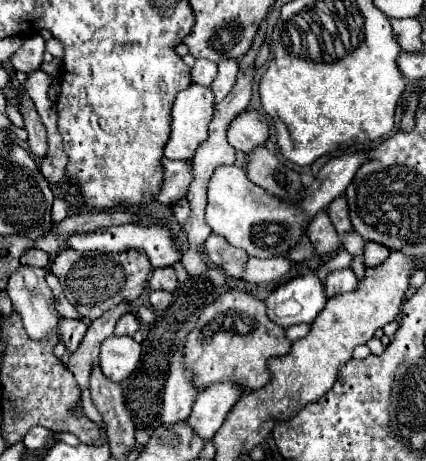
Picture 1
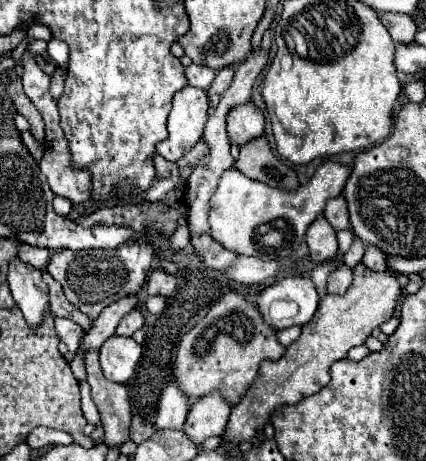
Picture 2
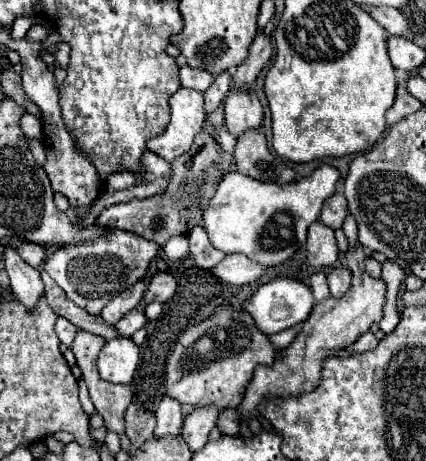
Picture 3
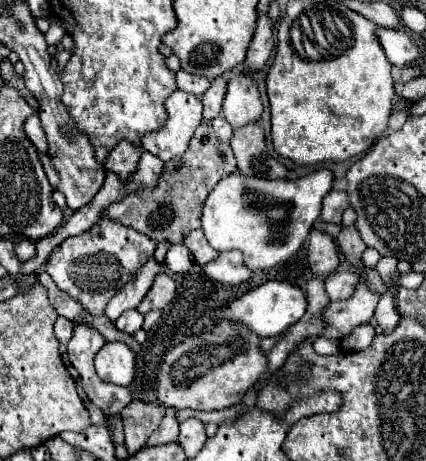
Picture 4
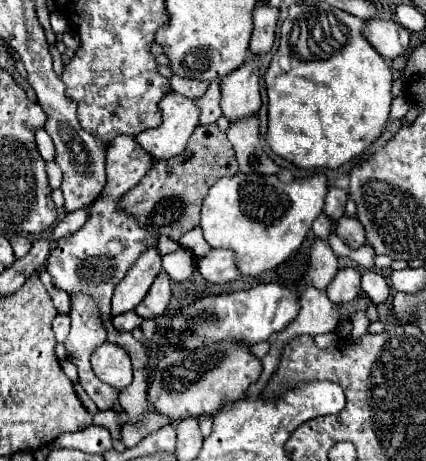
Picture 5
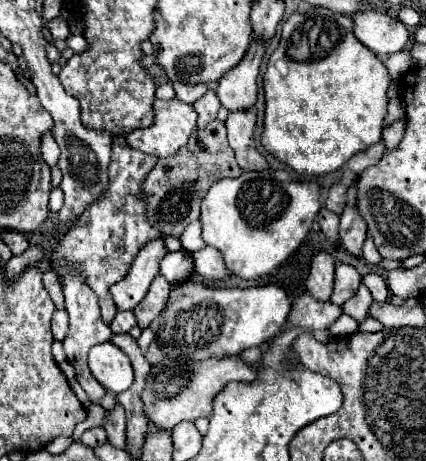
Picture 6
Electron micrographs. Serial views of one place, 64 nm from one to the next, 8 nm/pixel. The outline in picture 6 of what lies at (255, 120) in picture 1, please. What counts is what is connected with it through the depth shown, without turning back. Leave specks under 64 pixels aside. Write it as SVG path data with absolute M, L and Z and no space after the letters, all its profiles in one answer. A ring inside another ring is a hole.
M252 42L242 64L224 74L218 82L218 98L228 112L250 110L258 100L258 70L264 56L264 44Z

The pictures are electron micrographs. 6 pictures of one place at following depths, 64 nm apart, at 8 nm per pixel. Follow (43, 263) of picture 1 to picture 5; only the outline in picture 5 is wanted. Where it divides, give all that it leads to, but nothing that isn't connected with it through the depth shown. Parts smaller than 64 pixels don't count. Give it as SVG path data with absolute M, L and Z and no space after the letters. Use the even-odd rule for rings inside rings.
M14 236L14 238L10 238L10 242L12 242L16 258L24 258L32 248L32 242L28 238L24 238L24 236Z

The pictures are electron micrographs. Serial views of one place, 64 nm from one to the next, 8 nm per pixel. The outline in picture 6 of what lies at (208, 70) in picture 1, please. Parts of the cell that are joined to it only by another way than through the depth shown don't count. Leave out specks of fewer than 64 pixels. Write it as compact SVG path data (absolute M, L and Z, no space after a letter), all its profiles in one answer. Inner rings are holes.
M170 82L172 86L174 86L174 90L176 90L176 96L180 98L180 100L184 100L184 102L188 102L188 104L192 104L192 102L196 102L200 96L204 96L204 92L208 90L208 86L206 84L184 84L184 82Z

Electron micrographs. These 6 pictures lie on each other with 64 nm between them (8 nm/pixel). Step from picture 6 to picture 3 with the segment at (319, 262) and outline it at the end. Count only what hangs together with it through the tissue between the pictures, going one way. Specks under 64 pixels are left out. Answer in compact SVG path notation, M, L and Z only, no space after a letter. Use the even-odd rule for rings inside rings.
M316 220L308 228L306 248L308 248L308 264L312 268L316 268L316 270L328 268L338 260L338 248L336 248L334 230L330 226L322 224L320 220Z

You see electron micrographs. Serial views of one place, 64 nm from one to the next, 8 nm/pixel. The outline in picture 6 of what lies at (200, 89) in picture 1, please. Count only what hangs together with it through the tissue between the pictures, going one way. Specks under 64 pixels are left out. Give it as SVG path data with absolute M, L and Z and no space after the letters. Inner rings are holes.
M178 98L154 102L156 120L146 130L136 130L126 136L128 144L146 154L168 158L174 156L196 130L196 110Z

